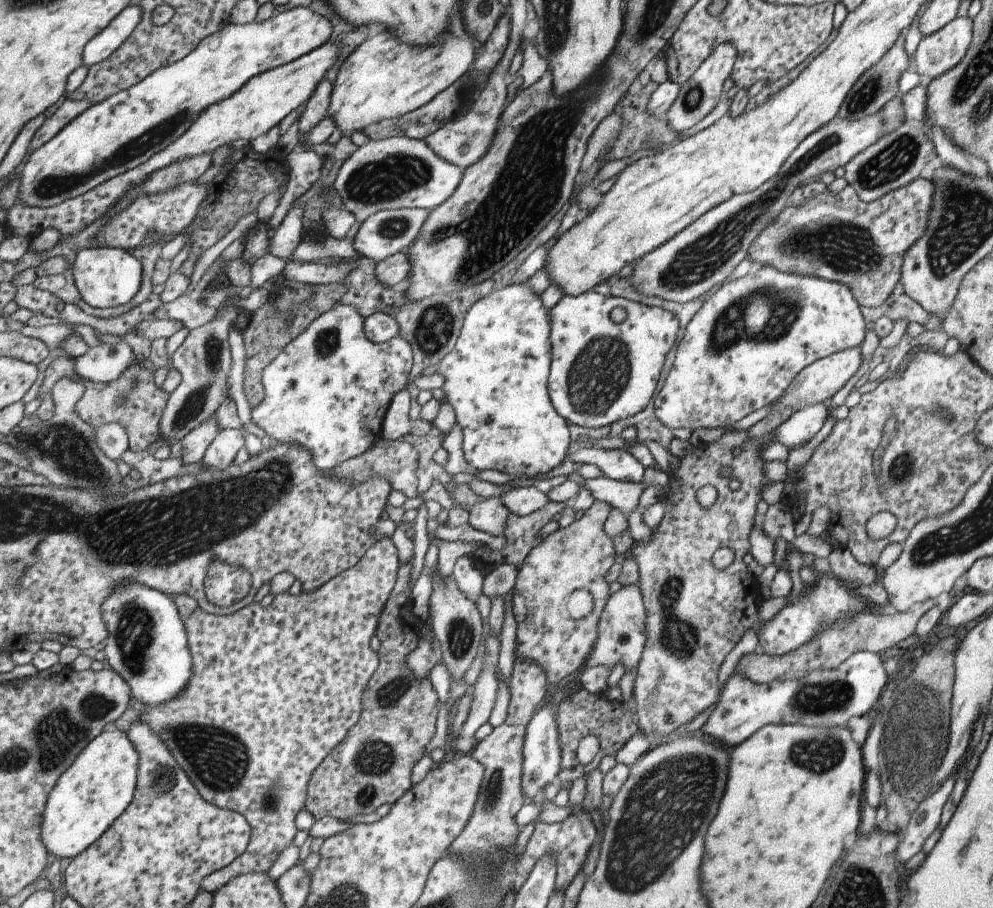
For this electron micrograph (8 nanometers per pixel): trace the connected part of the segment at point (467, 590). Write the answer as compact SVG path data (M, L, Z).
M462 555L453 566L451 572L457 590L467 598L467 600L476 604L479 594L481 594L481 586L484 580L483 574L480 572L478 564L474 563L468 555Z

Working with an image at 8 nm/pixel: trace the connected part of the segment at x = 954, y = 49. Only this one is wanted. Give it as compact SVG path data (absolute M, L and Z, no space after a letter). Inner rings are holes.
M956 16L918 42L912 59L913 71L919 77L936 79L965 56L971 39L972 19Z

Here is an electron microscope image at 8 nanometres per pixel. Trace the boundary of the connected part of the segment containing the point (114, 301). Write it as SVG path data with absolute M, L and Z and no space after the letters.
M80 248L72 265L75 285L83 301L95 308L128 306L143 286L143 264L121 248Z

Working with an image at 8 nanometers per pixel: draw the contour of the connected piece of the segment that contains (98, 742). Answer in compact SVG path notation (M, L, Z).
M113 727L106 729L83 750L47 798L42 815L42 842L51 855L59 859L75 859L102 839L115 820L127 811L139 786L139 754L128 732Z

